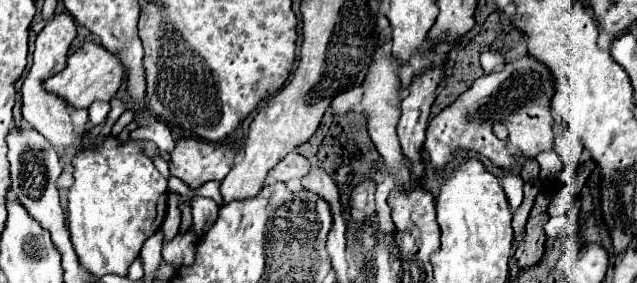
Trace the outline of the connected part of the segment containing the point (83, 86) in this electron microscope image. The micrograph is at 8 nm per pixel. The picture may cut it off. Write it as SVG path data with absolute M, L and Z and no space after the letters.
M87 41L83 47L77 49L67 61L67 67L57 75L45 81L45 89L63 97L73 107L89 107L93 101L111 101L119 91L125 75L125 65L121 63L119 55L105 49L103 45Z

